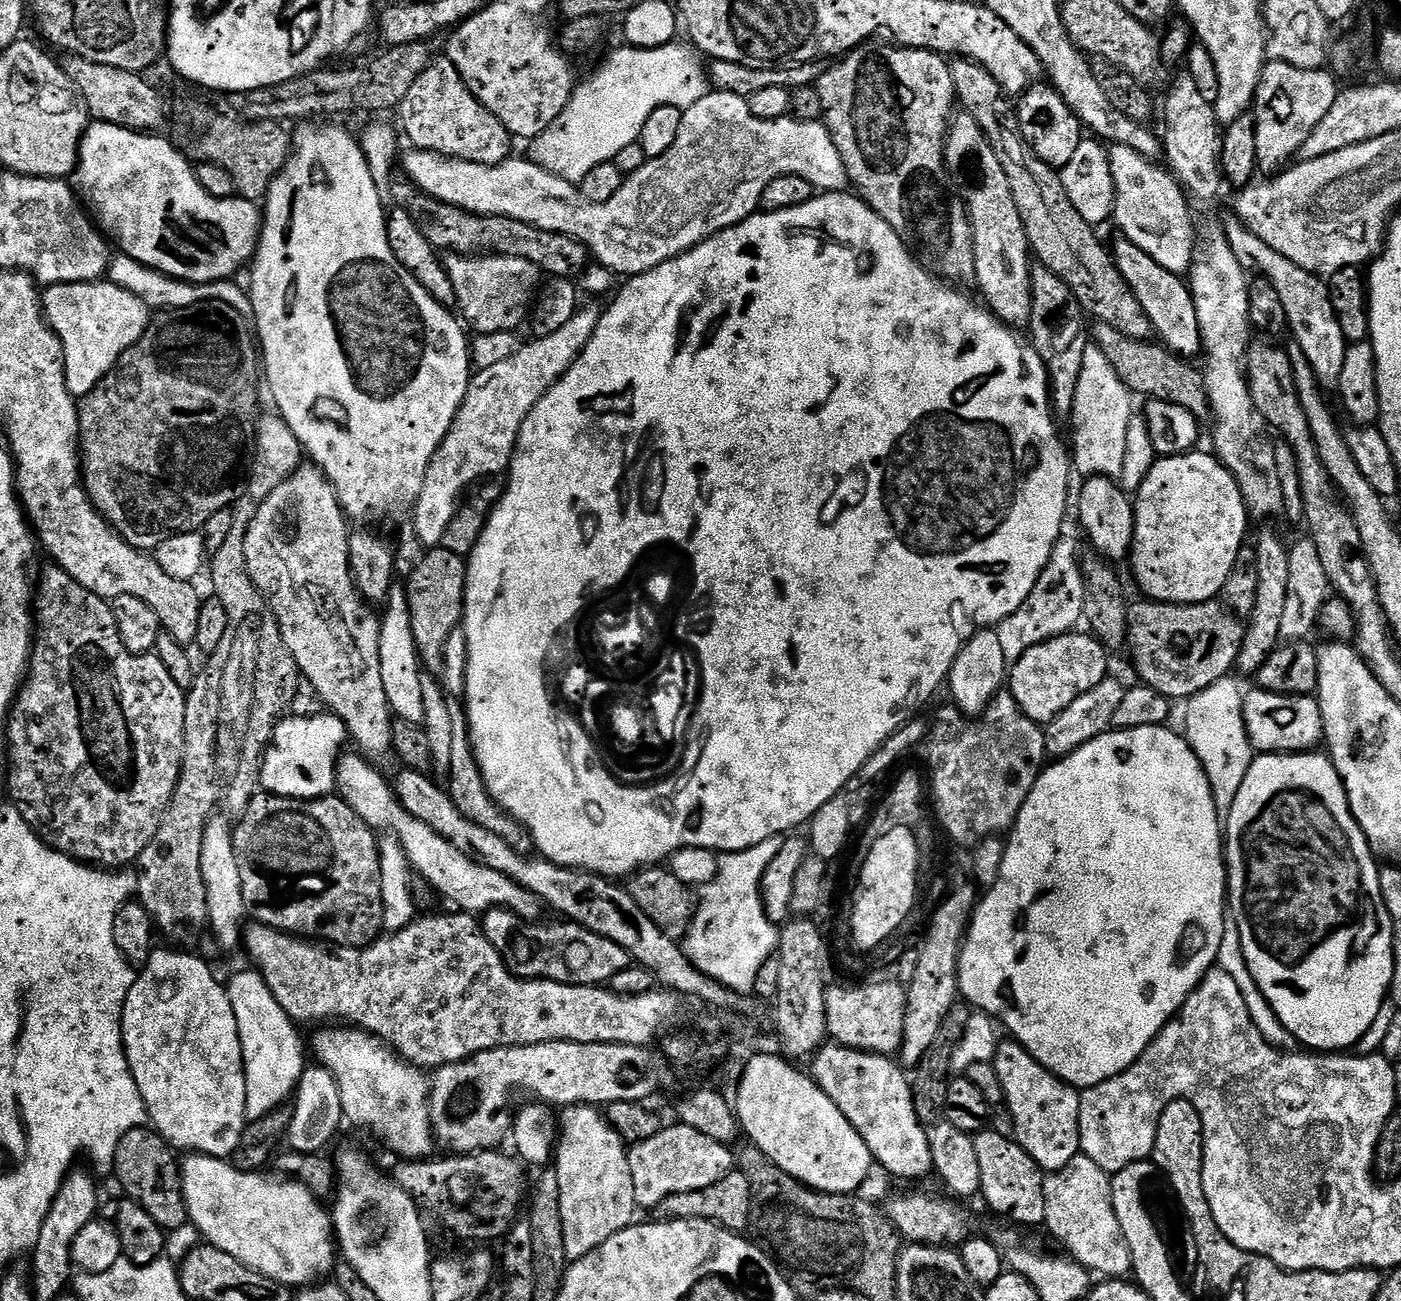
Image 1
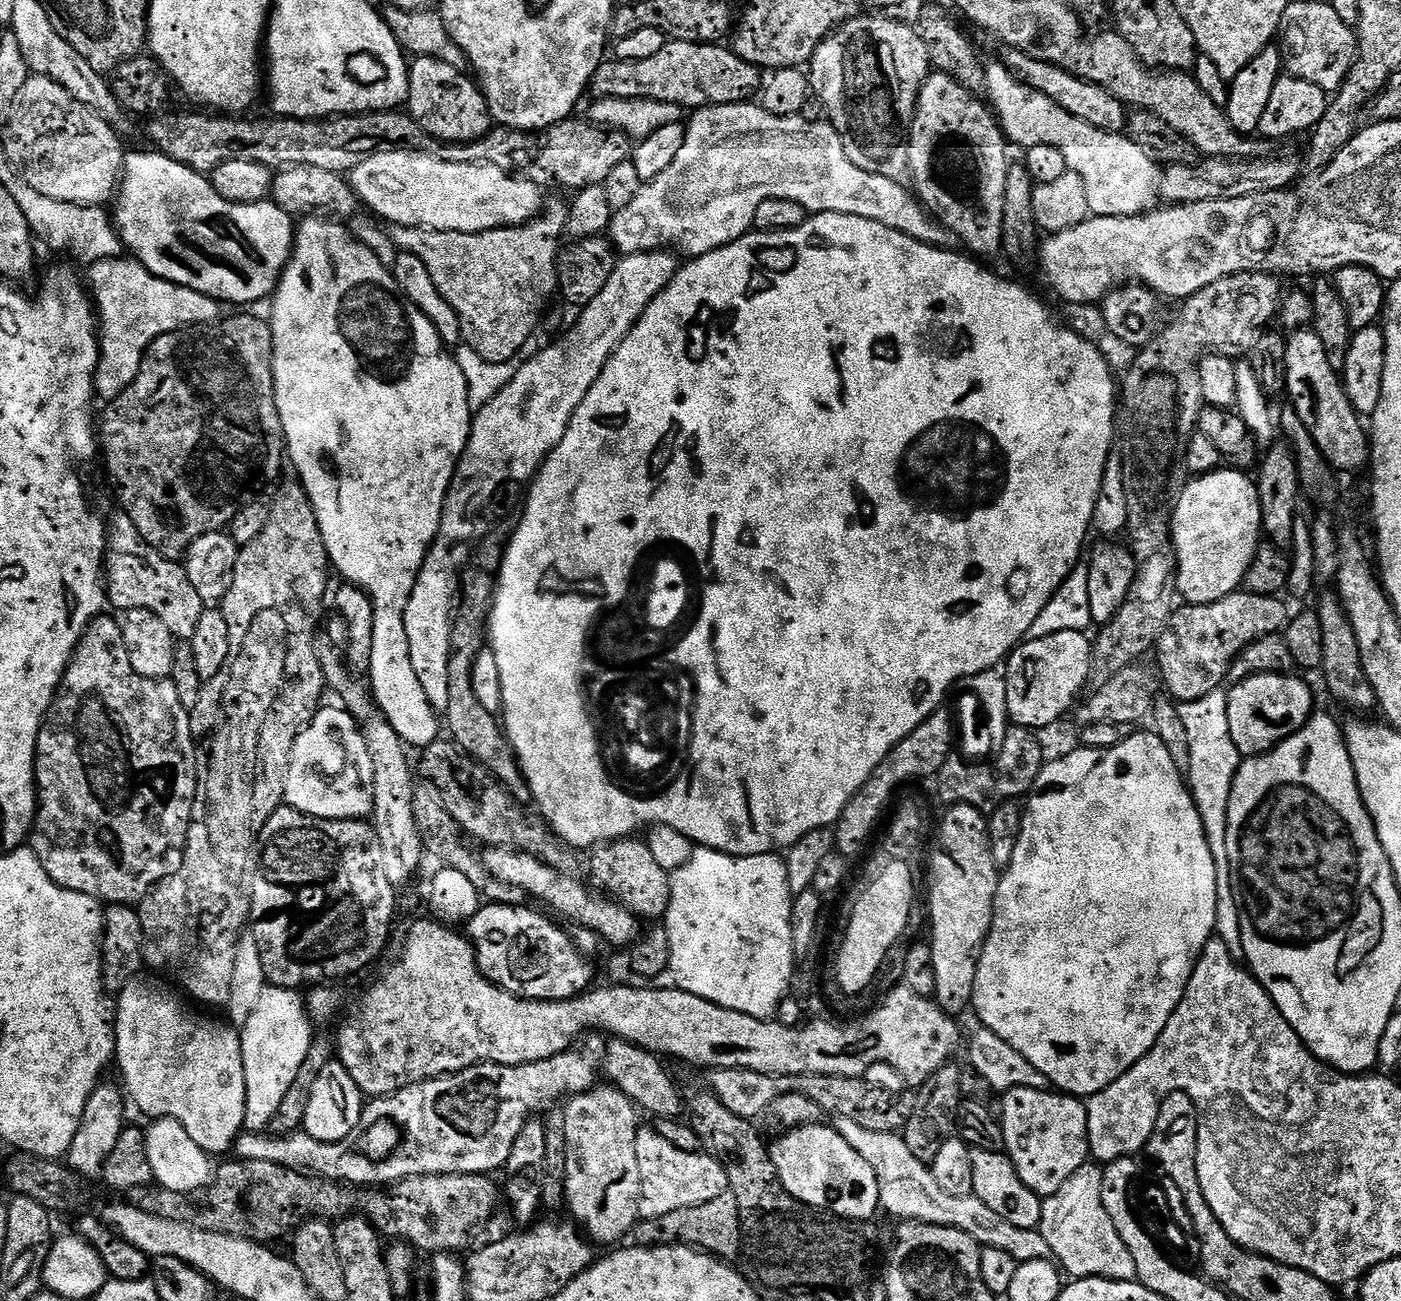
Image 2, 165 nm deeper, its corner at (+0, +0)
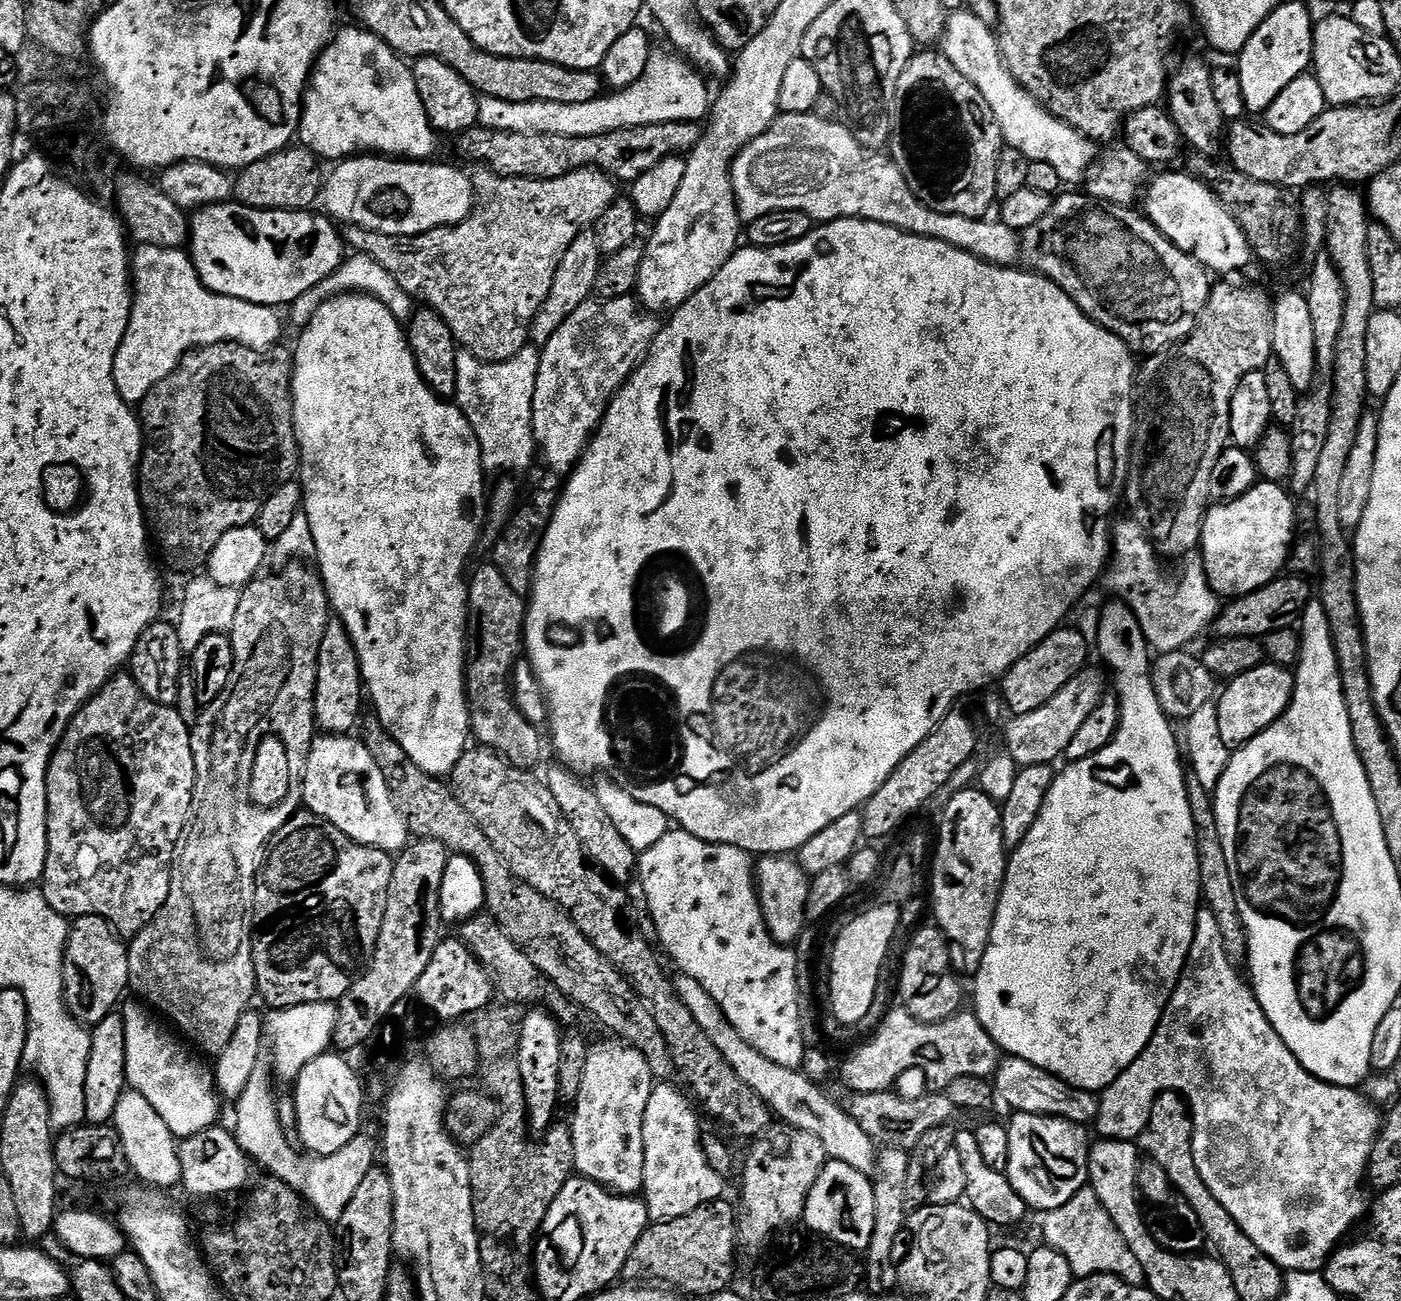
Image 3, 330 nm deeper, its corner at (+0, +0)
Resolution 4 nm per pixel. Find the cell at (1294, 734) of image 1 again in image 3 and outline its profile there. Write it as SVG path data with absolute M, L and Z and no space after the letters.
M1265 662L1246 674L1227 681L1228 689L1219 693L1215 701L1218 714L1219 733L1228 749L1241 748L1262 730L1266 730L1288 708L1292 691L1296 689L1296 677L1287 667Z

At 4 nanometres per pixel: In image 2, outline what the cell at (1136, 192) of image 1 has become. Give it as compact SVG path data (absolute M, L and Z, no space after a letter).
M1003 62L987 65L984 82L990 107L996 119L1000 121L1000 127L1004 129L1005 137L1013 145L1015 145L1014 143L1021 144L1021 149L1024 150L1034 146L1054 146L1058 149L1062 158L1066 158L1069 169L1078 173L1082 178L1082 184L1086 186L1088 210L1092 216L1141 216L1144 212L1153 211L1161 203L1161 165L1153 162L1147 156L1146 150L1142 150L1142 146L1138 146L1127 135L1119 132L1103 132L1074 118L1069 112L1062 110L1062 106L1058 106L1050 98L1046 98L1046 94L1028 87Z

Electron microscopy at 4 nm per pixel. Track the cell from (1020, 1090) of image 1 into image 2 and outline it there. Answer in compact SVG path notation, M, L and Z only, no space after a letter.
M1026 1086L1011 1088L1003 1093L1001 1100L1004 1101L1001 1102L1000 1108L998 1107L998 1116L1004 1130L1003 1151L1012 1159L1022 1182L1026 1182L1030 1190L1034 1190L1041 1198L1053 1196L1089 1159L1087 1103L1059 1090Z

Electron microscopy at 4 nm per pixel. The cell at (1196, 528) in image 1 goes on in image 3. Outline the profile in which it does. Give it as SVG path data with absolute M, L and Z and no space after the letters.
M1258 482L1242 498L1216 502L1209 507L1198 552L1208 584L1218 597L1245 596L1285 571L1297 535L1296 508L1291 498L1283 483Z

